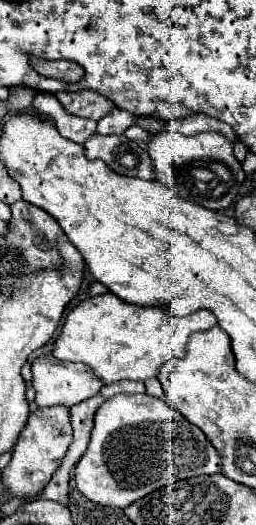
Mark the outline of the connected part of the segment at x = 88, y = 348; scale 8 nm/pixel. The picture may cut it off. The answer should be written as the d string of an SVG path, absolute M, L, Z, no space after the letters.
M104 293L100 297L88 297L68 313L56 339L54 357L86 363L108 385L122 379L146 381L156 377L166 361L184 355L184 347L192 333L208 331L216 325L218 319L206 309L186 317L174 317L166 307L130 305L120 301L114 293Z

